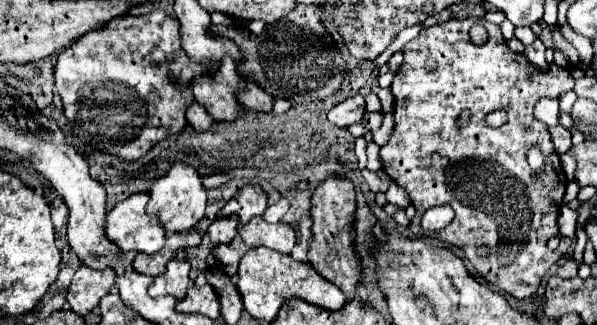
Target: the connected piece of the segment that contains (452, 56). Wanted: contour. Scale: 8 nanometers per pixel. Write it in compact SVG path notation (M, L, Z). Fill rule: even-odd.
M477 17L449 19L445 23L425 27L421 29L419 37L401 47L401 53L403 63L391 83L391 93L395 99L395 127L389 141L381 147L379 155L383 161L383 171L389 175L391 181L395 181L409 193L411 203L417 209L417 215L409 223L411 233L417 237L433 237L463 249L475 271L487 283L499 287L515 299L531 297L537 291L543 275L571 247L571 239L561 237L561 243L555 251L547 249L547 241L559 235L557 215L565 195L567 179L561 169L559 155L551 143L547 125L533 117L533 105L541 97L559 99L561 93L573 89L575 79L567 69L551 69L547 73L537 71L529 61L525 61L525 55L513 53L507 47L507 41L503 39L497 25ZM475 23L485 25L489 31L489 41L481 47L469 41L469 29ZM463 109L469 111L469 121L459 125L459 115L463 113ZM495 109L505 109L509 115L509 121L499 129L493 129L485 123L485 117ZM533 145L539 145L545 157L541 171L531 171L531 167L527 165L527 151ZM445 203L451 205L451 209L455 211L455 219L443 231L425 233L421 229L423 213L435 205ZM479 245L491 247L491 255L485 259L479 257Z

